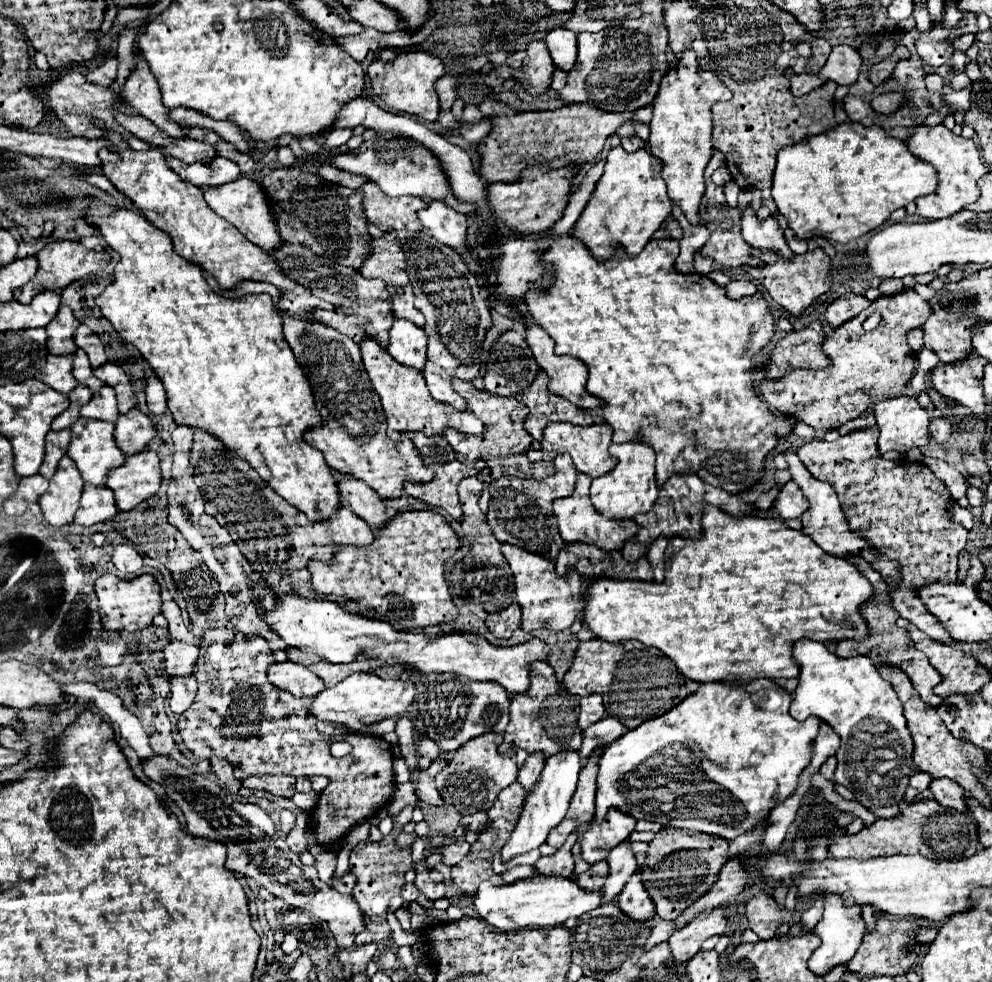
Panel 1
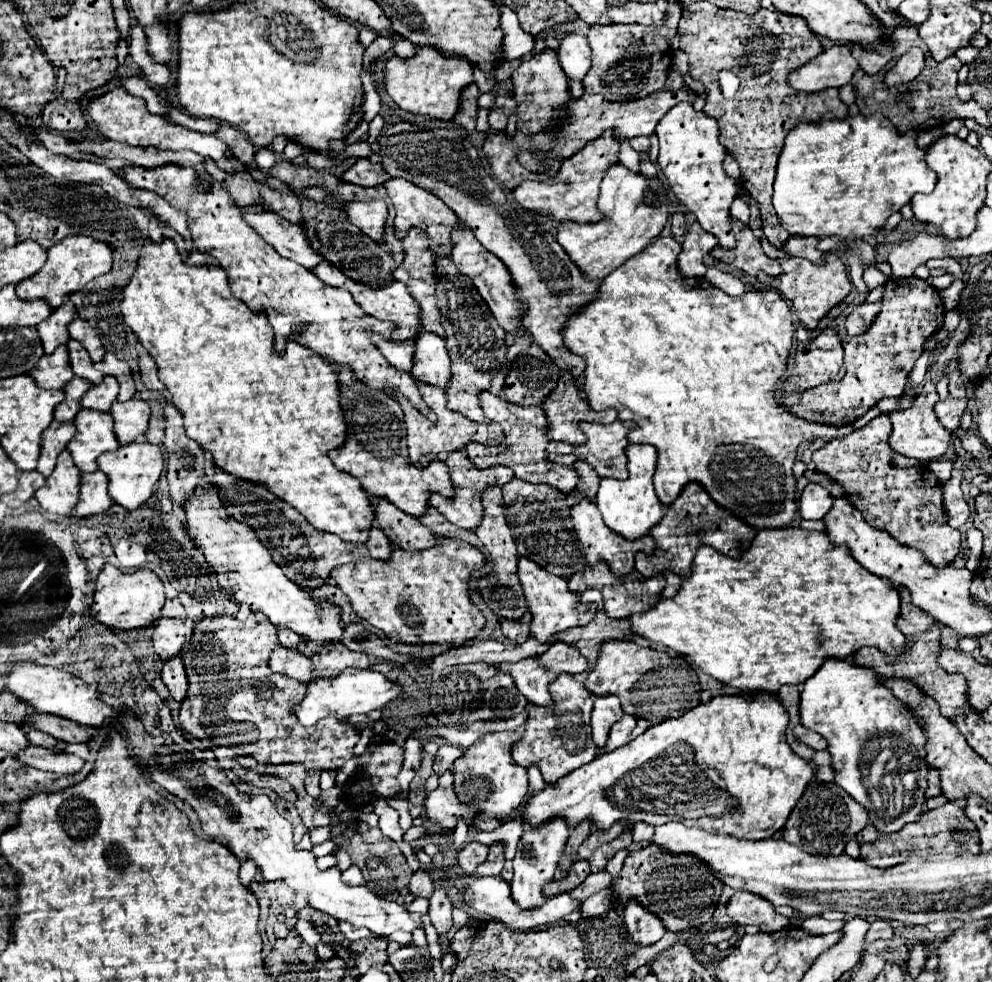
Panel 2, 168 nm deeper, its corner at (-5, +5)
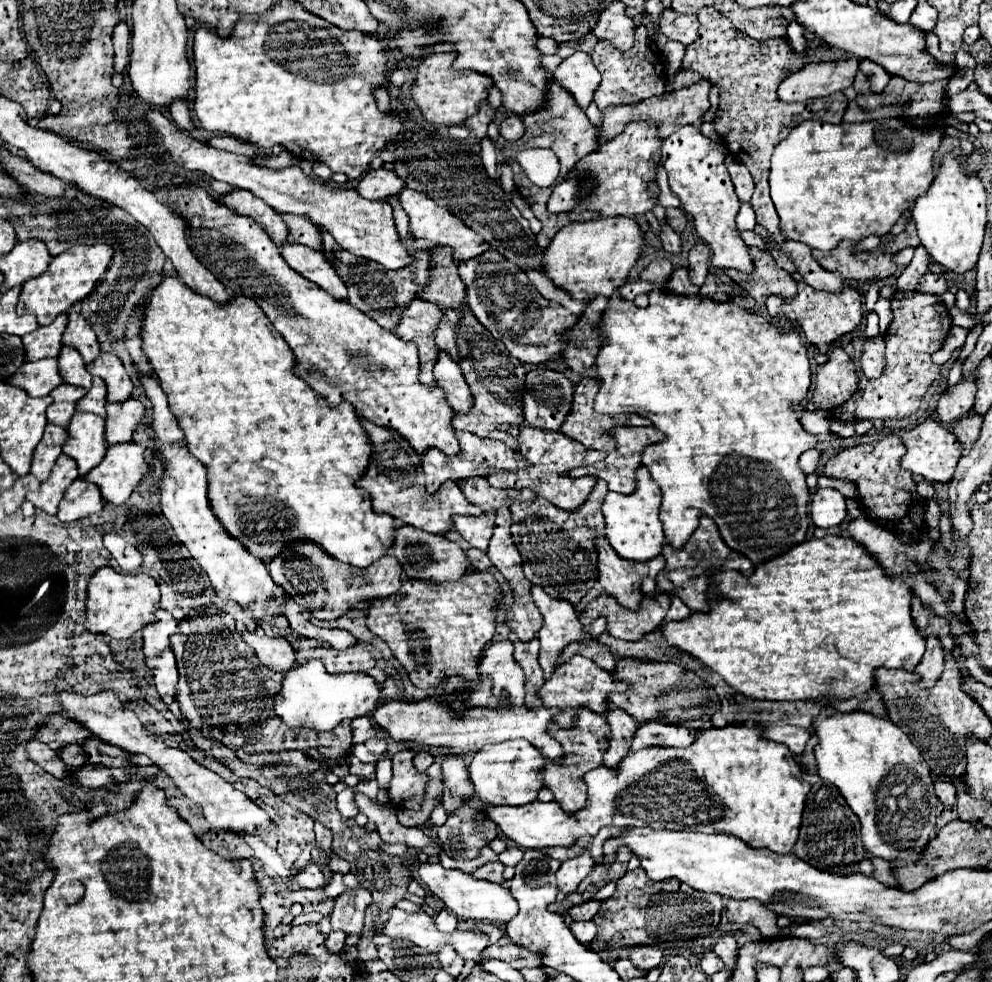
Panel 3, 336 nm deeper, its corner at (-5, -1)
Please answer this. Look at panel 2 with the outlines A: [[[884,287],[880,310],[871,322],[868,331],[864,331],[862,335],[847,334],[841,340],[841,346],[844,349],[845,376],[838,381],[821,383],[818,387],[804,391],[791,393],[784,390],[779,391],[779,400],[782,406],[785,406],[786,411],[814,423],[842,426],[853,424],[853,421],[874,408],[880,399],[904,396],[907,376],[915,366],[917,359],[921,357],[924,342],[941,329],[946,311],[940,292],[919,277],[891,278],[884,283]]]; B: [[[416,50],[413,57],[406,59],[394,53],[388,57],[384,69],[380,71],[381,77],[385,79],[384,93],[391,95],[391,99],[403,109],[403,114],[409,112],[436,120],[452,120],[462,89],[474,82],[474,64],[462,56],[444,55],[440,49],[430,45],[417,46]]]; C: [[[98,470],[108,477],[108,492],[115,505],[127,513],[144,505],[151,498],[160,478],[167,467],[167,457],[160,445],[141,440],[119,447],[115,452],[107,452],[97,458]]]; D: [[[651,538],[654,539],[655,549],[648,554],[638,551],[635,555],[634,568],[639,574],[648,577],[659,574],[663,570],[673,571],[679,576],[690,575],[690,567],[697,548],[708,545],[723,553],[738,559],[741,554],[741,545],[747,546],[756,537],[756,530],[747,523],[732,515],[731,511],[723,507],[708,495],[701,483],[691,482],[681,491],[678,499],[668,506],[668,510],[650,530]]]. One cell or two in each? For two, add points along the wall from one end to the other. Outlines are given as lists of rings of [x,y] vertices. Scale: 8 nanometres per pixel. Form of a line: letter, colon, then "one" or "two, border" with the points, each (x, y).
A: one
B: one
C: one
D: one

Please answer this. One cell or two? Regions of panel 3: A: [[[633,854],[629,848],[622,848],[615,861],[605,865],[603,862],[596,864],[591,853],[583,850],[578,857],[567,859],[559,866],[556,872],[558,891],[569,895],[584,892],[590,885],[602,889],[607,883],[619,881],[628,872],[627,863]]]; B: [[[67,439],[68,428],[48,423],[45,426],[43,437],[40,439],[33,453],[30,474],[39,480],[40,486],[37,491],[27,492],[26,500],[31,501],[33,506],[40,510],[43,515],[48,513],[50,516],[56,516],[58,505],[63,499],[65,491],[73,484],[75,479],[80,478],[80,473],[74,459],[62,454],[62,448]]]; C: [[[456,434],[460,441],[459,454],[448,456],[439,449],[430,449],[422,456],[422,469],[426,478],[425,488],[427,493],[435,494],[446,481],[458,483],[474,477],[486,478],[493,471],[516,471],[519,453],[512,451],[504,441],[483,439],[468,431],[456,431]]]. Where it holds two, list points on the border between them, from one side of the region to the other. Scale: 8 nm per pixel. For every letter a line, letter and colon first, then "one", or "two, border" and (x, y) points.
A: two, border (595, 863), (590, 873), (578, 885), (578, 890)
B: two, border (62, 454), (54, 462), (46, 479), (40, 482)
C: one

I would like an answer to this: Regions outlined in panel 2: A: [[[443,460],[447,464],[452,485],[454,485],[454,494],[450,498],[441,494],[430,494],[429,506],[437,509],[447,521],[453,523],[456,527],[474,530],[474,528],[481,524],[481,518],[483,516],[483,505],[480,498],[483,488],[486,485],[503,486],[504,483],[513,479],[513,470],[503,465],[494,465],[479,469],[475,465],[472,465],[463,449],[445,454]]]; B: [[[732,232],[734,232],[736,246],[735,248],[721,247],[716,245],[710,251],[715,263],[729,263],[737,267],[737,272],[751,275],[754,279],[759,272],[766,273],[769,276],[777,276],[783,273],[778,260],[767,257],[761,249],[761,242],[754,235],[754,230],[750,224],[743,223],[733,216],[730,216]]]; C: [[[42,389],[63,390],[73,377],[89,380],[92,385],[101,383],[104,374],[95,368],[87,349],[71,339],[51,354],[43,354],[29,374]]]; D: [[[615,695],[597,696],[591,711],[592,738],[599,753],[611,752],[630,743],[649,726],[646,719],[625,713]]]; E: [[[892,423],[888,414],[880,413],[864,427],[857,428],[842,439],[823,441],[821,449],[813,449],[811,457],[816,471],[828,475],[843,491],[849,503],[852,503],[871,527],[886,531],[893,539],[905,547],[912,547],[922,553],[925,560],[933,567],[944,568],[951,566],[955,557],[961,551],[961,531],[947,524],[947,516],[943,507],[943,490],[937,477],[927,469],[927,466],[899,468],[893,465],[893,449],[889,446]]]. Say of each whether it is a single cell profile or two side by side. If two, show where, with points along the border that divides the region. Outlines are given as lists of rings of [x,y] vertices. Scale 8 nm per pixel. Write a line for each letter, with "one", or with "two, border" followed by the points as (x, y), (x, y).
A: one
B: one
C: two, border (66, 345), (67, 358), (75, 375)
D: two, border (624, 712), (610, 727), (605, 742), (599, 749)
E: one

